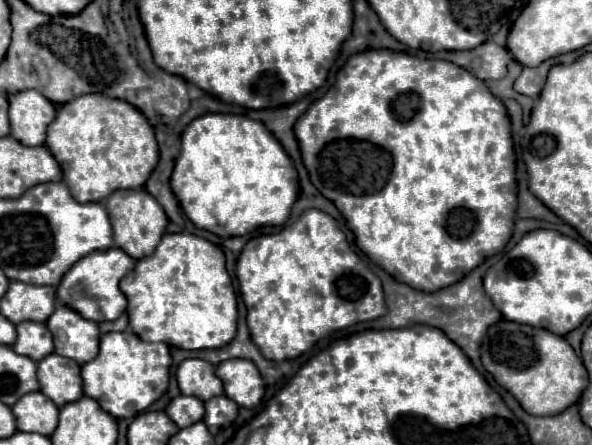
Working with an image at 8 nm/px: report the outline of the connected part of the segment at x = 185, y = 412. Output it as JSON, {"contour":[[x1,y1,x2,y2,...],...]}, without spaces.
{"contour":[[178,396,166,406,166,414,178,424,178,428,186,428,204,416,204,402,194,396]]}

